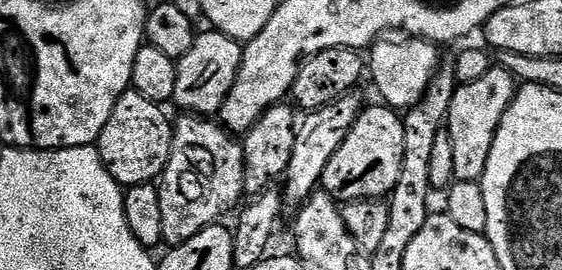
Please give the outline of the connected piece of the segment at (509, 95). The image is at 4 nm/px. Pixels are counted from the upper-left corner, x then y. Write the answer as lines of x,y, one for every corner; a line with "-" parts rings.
491,67
484,79
476,79
476,83
458,85
455,88
448,118
454,181
481,182
488,155
492,151
492,139
506,114
506,108
514,102
515,92
516,78
507,69
497,67

